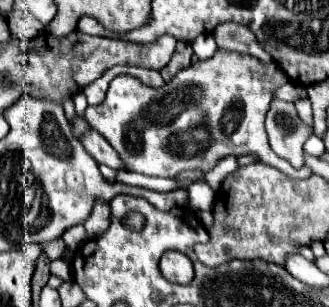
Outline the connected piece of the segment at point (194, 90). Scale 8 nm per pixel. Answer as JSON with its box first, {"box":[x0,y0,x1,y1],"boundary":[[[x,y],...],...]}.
{"box":[84,49,313,179],"boundary":[[[218,49],[214,57],[210,57],[208,61],[192,63],[188,69],[182,69],[172,81],[168,81],[160,89],[148,87],[132,75],[118,75],[110,83],[106,99],[100,105],[88,105],[84,117],[88,119],[90,127],[104,135],[106,141],[118,151],[128,171],[134,173],[144,173],[152,177],[174,177],[176,173],[186,169],[202,169],[208,173],[218,161],[228,155],[256,153],[264,163],[284,171],[292,178],[305,179],[313,175],[312,171],[304,166],[296,170],[284,159],[276,157],[276,153],[270,149],[268,135],[264,129],[264,117],[270,107],[272,93],[288,81],[288,75],[276,63],[262,63],[250,55]]]}

